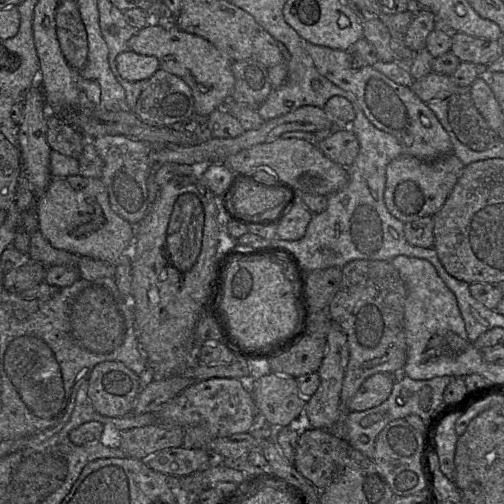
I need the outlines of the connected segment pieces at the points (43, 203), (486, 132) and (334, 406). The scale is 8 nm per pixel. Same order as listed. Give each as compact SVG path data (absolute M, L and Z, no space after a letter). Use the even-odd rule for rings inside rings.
M52 177L47 189L37 197L36 210L43 236L57 249L115 265L131 251L135 226L112 209L101 178L89 178L85 188L74 190L66 178Z
M458 86L448 98L448 121L457 139L474 151L484 151L498 140L476 108L470 86Z
M332 322L332 327L326 335L326 351L318 370L320 384L313 396L305 405L305 414L309 425L314 429L330 429L342 416L340 394L345 370L349 361L349 346L343 330Z

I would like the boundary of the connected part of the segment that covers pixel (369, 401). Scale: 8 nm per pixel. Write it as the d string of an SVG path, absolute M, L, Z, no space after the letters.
M376 373L367 378L346 404L346 411L362 412L386 401L393 387L393 373Z

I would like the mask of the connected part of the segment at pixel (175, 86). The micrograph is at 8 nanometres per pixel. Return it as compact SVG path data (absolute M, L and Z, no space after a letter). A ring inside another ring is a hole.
M160 68L146 81L133 113L146 124L171 127L191 118L194 97L181 78Z

